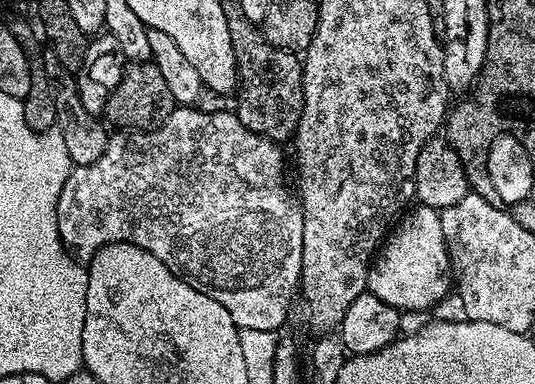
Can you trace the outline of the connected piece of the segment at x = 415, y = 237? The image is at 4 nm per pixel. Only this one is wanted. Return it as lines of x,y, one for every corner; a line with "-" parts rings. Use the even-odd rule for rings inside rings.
417,203
415,207
409,207
395,221
368,270
367,291
382,298
382,302
399,308
404,314
432,308
450,292
448,247
446,238
442,238
440,213
421,203

